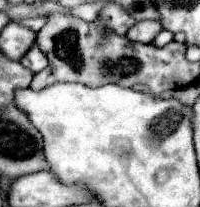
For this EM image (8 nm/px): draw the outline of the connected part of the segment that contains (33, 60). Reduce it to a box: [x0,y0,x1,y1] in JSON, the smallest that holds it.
[21,45,47,73]

